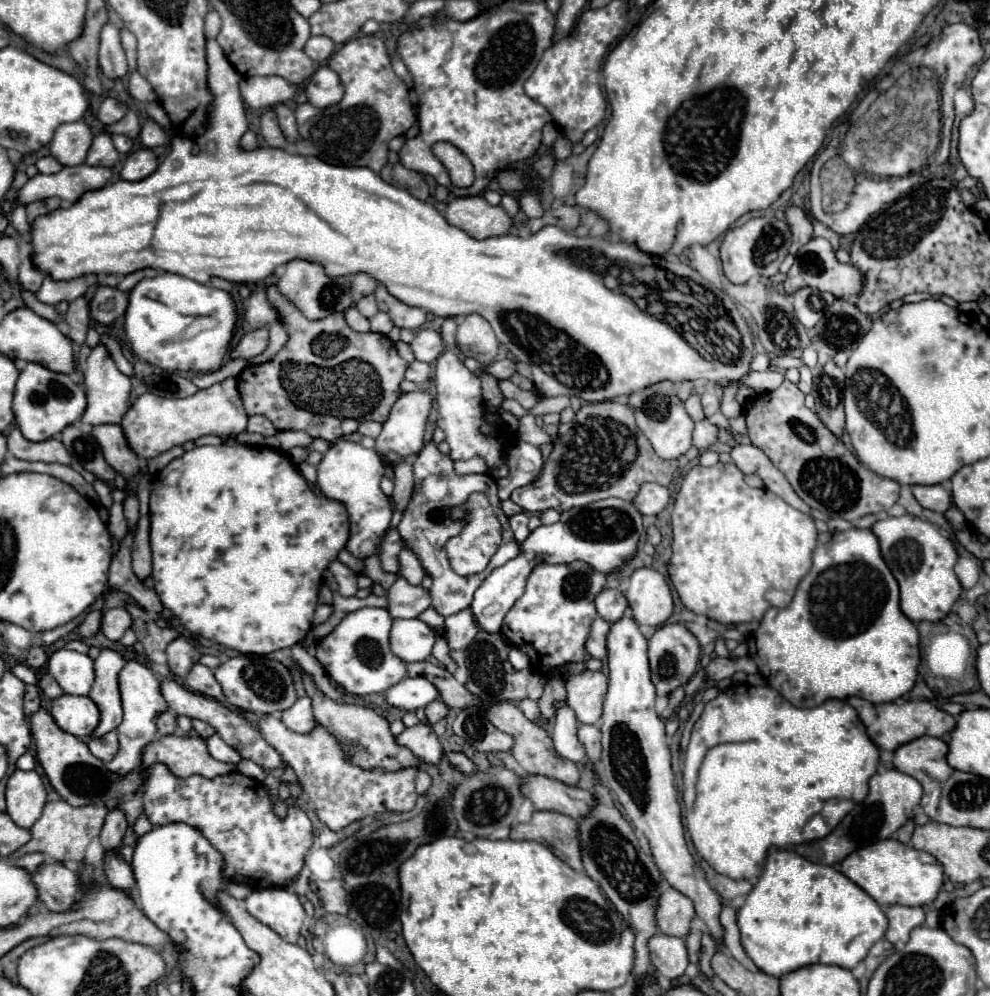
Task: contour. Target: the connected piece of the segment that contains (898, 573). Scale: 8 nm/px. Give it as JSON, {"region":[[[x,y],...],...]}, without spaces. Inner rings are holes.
{"region":[[[886,517],[872,525],[874,535],[878,537],[882,557],[890,567],[892,575],[900,585],[900,609],[902,613],[918,621],[940,621],[946,617],[950,607],[958,601],[962,587],[954,575],[954,563],[958,559],[956,549],[950,539],[940,535],[940,531],[918,517]]]}

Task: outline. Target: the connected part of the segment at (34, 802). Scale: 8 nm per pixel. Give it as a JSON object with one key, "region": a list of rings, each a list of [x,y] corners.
{"region":[[[16,769],[6,781],[6,813],[18,827],[30,829],[46,805],[46,789],[36,771]]]}

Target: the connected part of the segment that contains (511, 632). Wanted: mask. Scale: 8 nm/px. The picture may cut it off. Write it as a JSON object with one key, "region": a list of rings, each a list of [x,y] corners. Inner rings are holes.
{"region":[[[538,565],[532,575],[528,577],[526,591],[524,595],[512,605],[512,609],[504,617],[502,625],[502,635],[510,639],[512,645],[522,647],[522,651],[530,657],[532,669],[540,671],[546,675],[550,669],[560,667],[564,663],[572,661],[582,661],[584,659],[584,641],[588,639],[590,623],[596,619],[596,607],[594,607],[594,597],[602,591],[606,583],[606,575],[592,569],[592,567],[580,567],[580,571],[574,571],[568,565]]]}

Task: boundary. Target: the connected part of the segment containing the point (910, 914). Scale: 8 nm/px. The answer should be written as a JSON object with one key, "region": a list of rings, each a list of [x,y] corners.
{"region":[[[888,905],[884,907],[884,913],[888,917],[888,931],[886,939],[890,943],[908,941],[908,935],[914,927],[924,923],[924,909],[922,907],[906,907],[906,905]]]}

